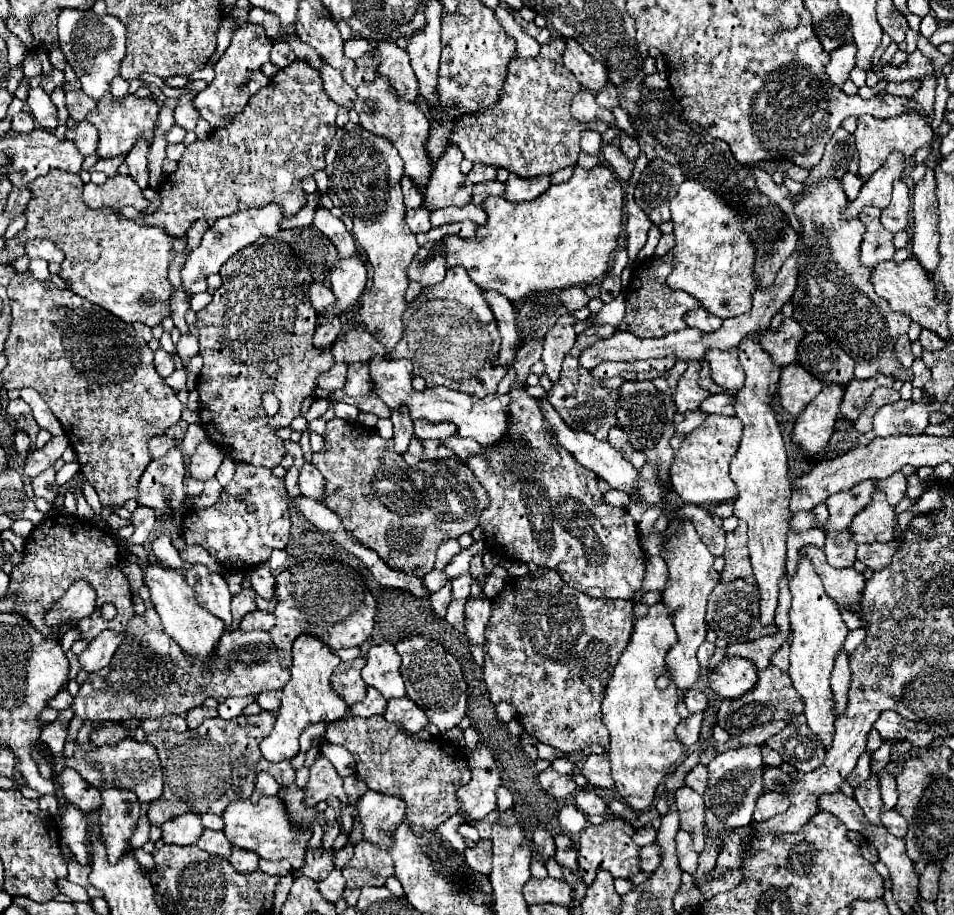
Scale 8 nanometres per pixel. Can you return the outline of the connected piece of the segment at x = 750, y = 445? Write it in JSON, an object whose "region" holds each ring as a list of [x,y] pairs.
{"region":[[[762,332],[748,334],[738,346],[746,380],[742,390],[734,392],[734,410],[736,418],[740,418],[740,422],[744,424],[744,432],[738,452],[730,462],[730,478],[738,488],[738,498],[734,500],[734,516],[748,522],[748,550],[760,590],[760,622],[766,626],[774,622],[774,610],[778,604],[778,578],[786,572],[786,536],[792,516],[788,510],[788,500],[792,484],[788,480],[784,440],[772,408],[772,398],[778,390],[780,366],[774,364],[768,352],[760,346],[760,334]]]}

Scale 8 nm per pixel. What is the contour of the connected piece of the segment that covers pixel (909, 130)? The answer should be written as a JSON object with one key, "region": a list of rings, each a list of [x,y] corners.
{"region":[[[910,110],[908,114],[902,116],[892,116],[892,118],[874,118],[874,116],[860,116],[858,118],[858,128],[854,132],[856,138],[856,148],[860,154],[860,176],[868,180],[880,164],[886,162],[888,154],[892,150],[900,150],[906,158],[912,156],[922,144],[934,140],[934,132],[928,124],[928,120],[918,114],[918,110]]]}

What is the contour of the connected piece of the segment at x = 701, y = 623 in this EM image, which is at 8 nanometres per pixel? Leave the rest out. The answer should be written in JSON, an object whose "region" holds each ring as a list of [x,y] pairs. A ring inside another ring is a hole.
{"region":[[[662,498],[662,504],[664,504],[666,518],[668,518],[668,526],[662,532],[662,536],[666,540],[662,544],[662,558],[668,566],[668,582],[662,592],[662,600],[670,608],[674,628],[678,632],[678,642],[666,656],[670,674],[660,676],[656,680],[656,684],[658,684],[658,688],[668,688],[670,680],[674,680],[678,690],[686,690],[686,688],[692,688],[692,684],[698,680],[700,666],[696,660],[696,650],[706,638],[706,620],[704,620],[706,602],[708,602],[710,592],[714,590],[714,586],[720,580],[720,574],[714,570],[714,556],[708,552],[704,542],[698,538],[692,522],[688,518],[678,516],[678,510],[666,498]],[[678,522],[682,522],[680,528],[676,528]]]}

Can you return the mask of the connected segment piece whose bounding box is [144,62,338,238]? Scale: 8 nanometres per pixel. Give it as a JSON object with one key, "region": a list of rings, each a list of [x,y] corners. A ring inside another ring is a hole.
{"region":[[[306,62],[290,64],[288,68],[280,70],[272,82],[276,86],[264,86],[254,96],[250,96],[246,108],[226,128],[214,130],[206,142],[194,142],[186,146],[178,162],[182,166],[178,166],[174,174],[166,176],[164,184],[160,186],[160,208],[154,214],[144,216],[148,226],[162,228],[166,234],[182,238],[188,232],[188,226],[200,218],[212,226],[222,216],[230,216],[248,208],[262,208],[268,204],[280,206],[284,216],[290,218],[306,206],[308,194],[302,188],[302,180],[318,170],[324,170],[326,166],[324,156],[336,132],[338,106],[336,102],[330,102],[319,72]]]}

